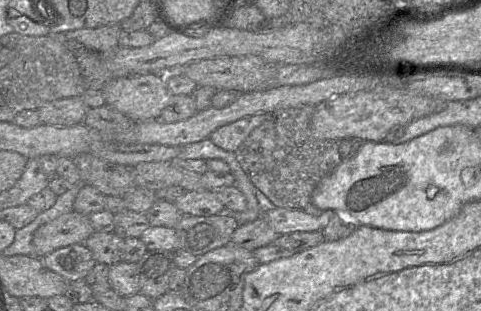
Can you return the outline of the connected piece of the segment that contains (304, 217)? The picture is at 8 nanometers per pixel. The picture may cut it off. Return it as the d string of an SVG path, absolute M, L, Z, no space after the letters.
M274 208L262 214L262 218L278 234L298 231L320 231L335 215L331 210L323 210L320 216L314 216L303 209Z

